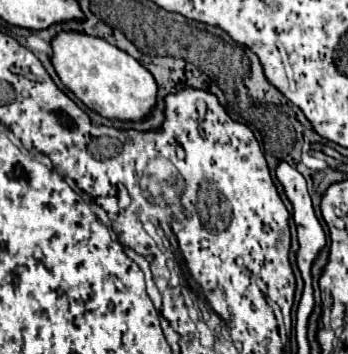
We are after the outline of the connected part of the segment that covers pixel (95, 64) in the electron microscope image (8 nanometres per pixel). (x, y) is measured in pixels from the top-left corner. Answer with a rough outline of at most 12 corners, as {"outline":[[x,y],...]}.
{"outline":[[59,33],[61,83],[105,119],[137,123],[155,77],[85,33]]}

